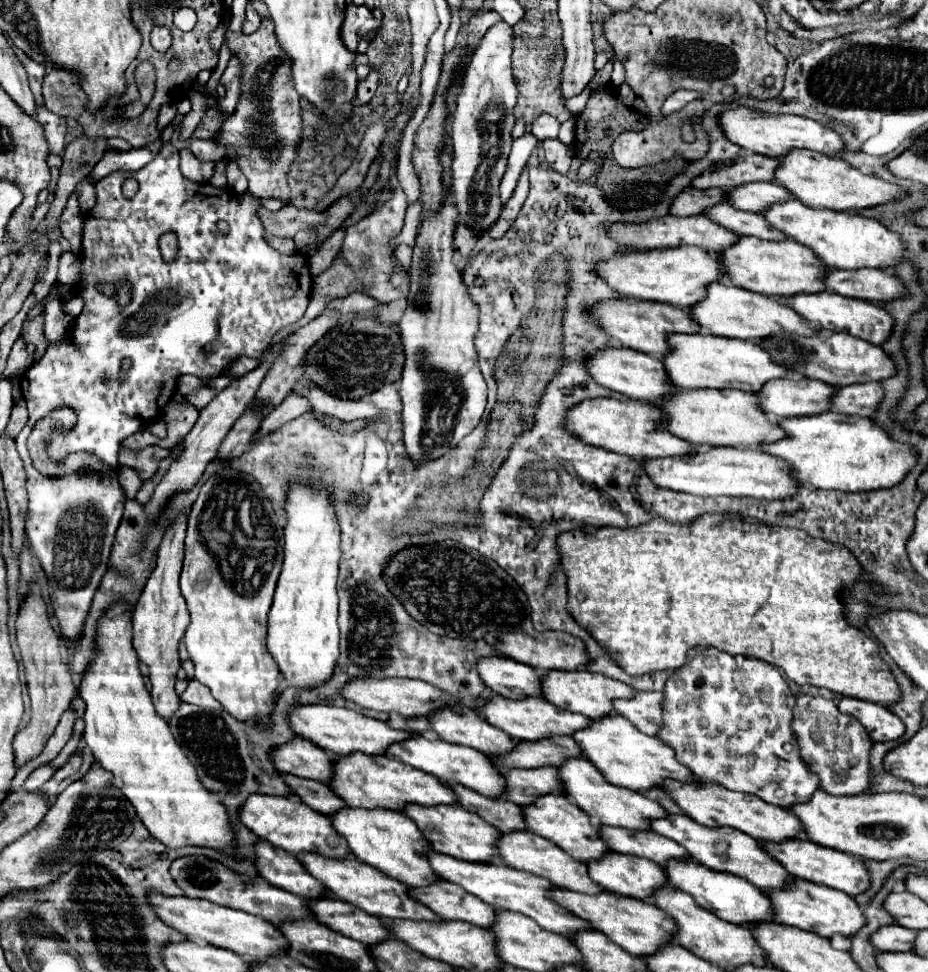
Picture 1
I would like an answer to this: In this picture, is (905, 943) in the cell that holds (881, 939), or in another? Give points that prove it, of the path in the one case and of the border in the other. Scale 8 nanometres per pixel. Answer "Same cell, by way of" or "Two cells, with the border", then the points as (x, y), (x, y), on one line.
Same cell, by way of (899, 945)

